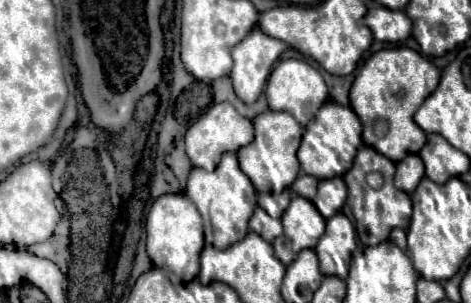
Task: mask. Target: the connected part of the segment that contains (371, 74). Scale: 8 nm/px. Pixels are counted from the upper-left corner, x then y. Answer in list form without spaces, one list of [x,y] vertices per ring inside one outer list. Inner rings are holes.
[[[393,47],[381,49],[379,53],[370,56],[359,67],[355,81],[351,85],[351,109],[363,123],[362,138],[367,147],[373,147],[377,153],[385,155],[393,163],[401,161],[409,153],[419,153],[425,145],[425,131],[417,127],[413,121],[419,105],[435,91],[441,79],[441,71],[421,57],[417,51],[409,47]],[[387,119],[389,131],[385,137],[377,137],[373,133],[373,121]]]

